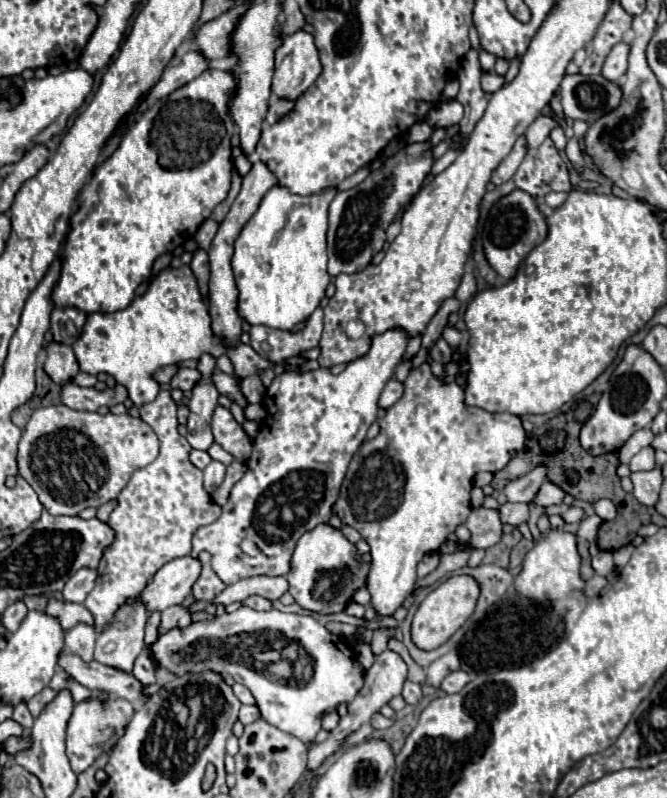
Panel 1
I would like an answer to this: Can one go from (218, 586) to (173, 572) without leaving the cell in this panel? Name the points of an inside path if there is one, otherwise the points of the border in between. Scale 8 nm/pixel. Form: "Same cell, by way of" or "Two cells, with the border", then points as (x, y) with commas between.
Two cells, with the border (193, 596), (194, 583), (196, 583), (196, 581), (200, 578), (200, 574), (202, 571), (202, 563), (200, 559), (197, 557), (197, 555)

